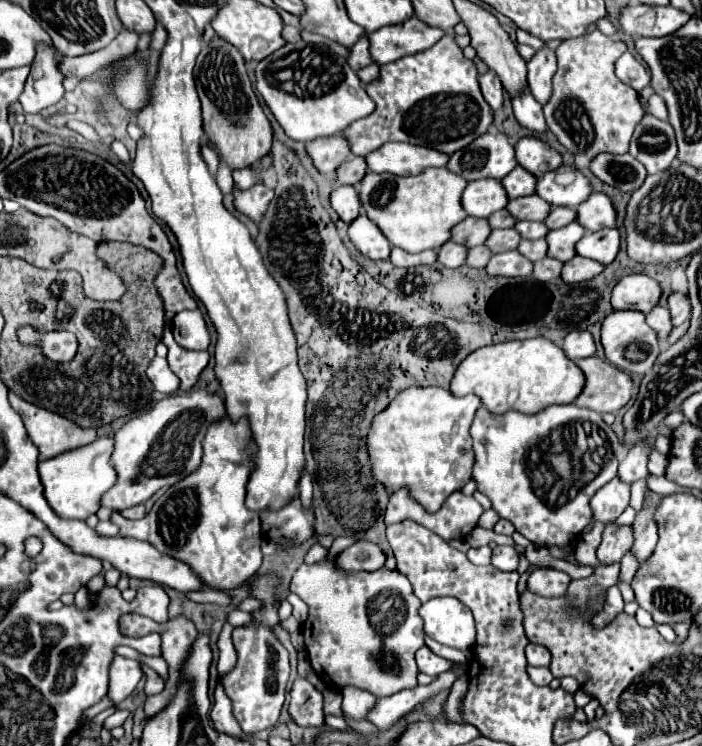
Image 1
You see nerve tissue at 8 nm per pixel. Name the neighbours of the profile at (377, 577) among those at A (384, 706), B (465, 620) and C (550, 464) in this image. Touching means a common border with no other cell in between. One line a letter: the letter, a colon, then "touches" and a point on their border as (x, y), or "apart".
A: touches (397, 691)
B: touches (422, 619)
C: apart

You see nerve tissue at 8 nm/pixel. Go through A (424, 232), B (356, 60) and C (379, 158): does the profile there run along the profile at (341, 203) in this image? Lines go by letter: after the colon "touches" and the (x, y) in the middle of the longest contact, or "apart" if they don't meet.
A: touches (359, 199)
B: apart
C: apart

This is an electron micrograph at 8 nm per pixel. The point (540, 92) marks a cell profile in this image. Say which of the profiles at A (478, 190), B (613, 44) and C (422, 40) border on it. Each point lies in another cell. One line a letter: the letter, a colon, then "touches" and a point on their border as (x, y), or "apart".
A: apart
B: touches (552, 77)
C: apart

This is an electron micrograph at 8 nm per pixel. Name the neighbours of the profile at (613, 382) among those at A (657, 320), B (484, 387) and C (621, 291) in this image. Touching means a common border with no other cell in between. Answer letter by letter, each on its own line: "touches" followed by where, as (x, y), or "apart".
A: apart
B: touches (584, 378)
C: apart

